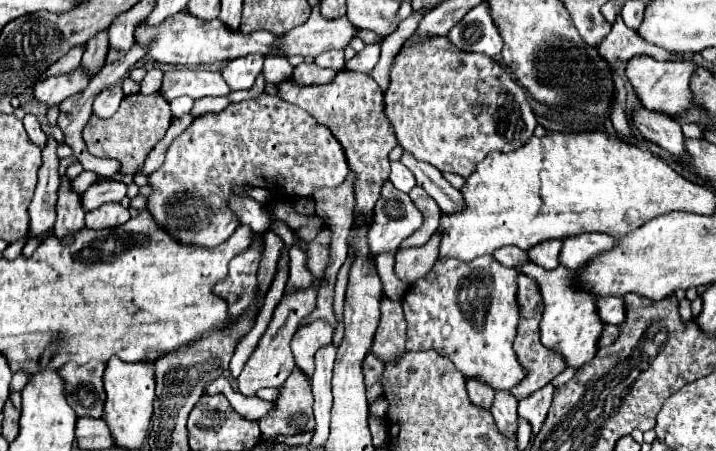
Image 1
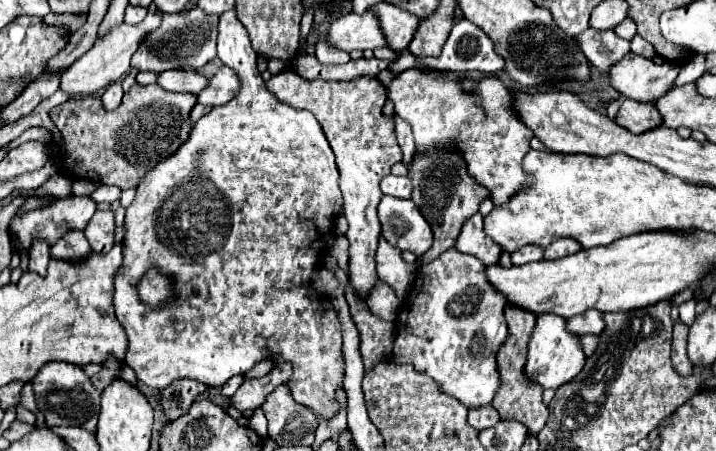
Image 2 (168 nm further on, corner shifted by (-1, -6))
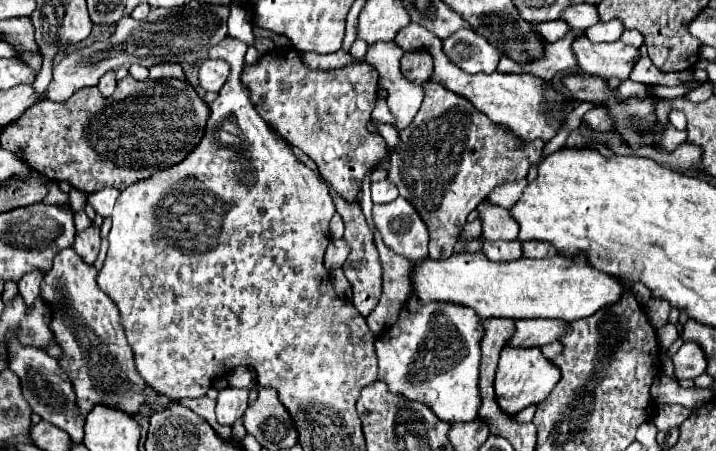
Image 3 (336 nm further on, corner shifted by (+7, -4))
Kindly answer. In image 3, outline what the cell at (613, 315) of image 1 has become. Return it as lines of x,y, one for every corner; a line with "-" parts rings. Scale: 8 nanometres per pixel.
521,319
515,321
515,333
509,337
509,347
543,347
557,341
565,331
565,321
561,319

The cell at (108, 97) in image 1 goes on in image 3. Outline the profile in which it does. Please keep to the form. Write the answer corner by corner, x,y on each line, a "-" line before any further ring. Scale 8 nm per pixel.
107,71
101,79
99,79
99,91
105,95
105,97
109,97
113,91
115,91
115,71

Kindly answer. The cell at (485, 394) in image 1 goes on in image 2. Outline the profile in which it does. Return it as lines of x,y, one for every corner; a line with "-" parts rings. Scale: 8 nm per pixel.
483,405
483,407
471,409
471,411
469,411
469,415
467,415
469,425
471,425
471,427
475,427
477,431
493,427
499,419
501,419
501,417
499,417
499,413
493,409
493,405

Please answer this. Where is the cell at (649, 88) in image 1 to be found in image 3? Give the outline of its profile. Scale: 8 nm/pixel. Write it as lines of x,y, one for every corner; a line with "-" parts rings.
585,35
577,37
571,45
577,65
589,75
601,75
603,79
619,77
629,79
633,65
639,59
637,47
625,45
623,41
613,43
591,43

